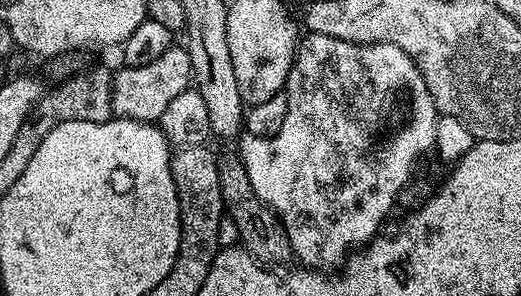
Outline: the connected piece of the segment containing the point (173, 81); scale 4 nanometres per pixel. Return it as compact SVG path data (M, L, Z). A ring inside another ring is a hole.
M174 44L158 60L141 66L124 66L112 75L112 113L117 118L129 118L135 122L159 123L162 112L181 92L190 89L192 65L187 49Z

